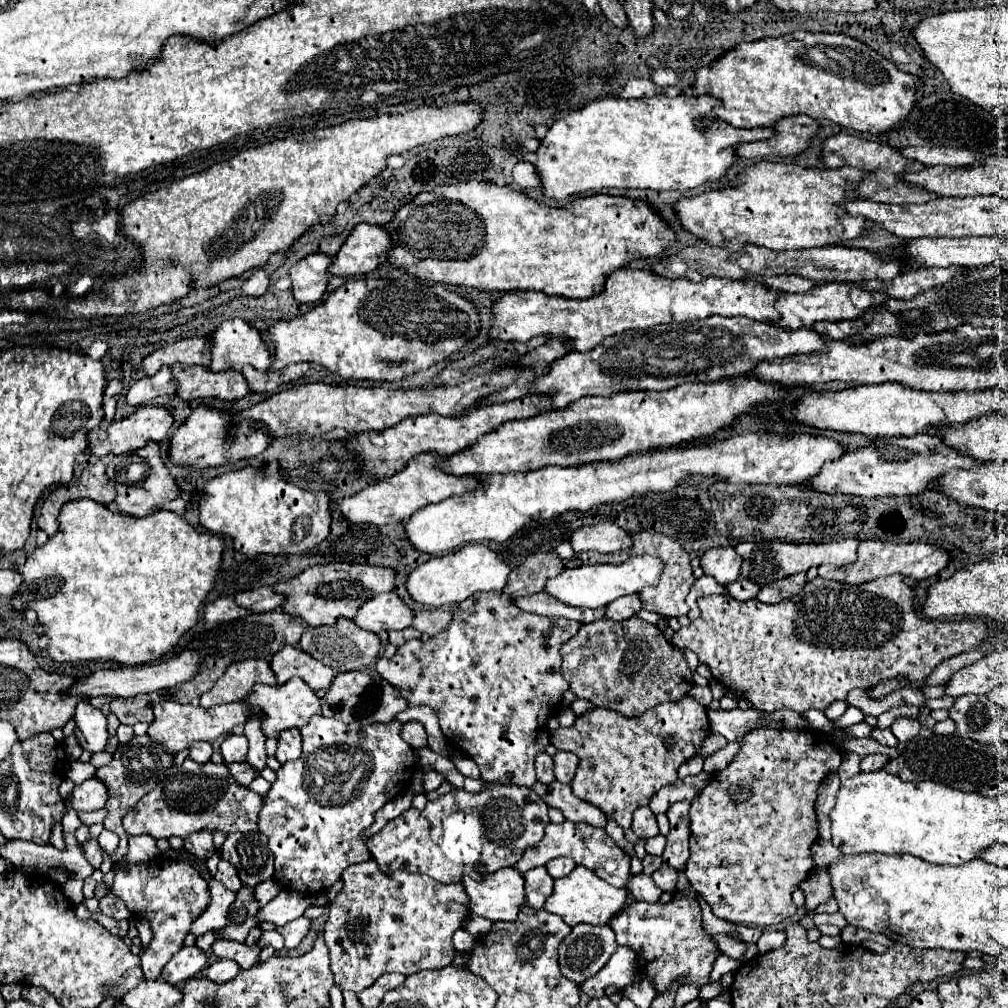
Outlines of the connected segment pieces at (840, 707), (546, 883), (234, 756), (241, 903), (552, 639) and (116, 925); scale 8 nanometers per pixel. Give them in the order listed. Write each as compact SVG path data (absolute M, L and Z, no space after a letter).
M836 701L836 703L832 703L826 711L824 711L824 715L830 719L830 721L836 721L838 717L842 717L842 713L848 709L848 703L846 701Z
M536 867L528 873L524 873L524 879L526 879L526 895L528 895L526 905L536 911L544 909L546 899L554 891L554 879L548 875L546 867Z
M228 735L222 745L220 745L224 763L232 763L232 761L246 761L246 753L248 753L248 739L244 735Z
M242 887L242 889L236 893L236 900L232 904L230 914L228 915L228 919L230 919L230 921L234 921L234 919L236 919L235 914L240 907L246 907L248 911L252 911L252 914L251 912L247 912L246 917L250 917L250 915L256 915L256 913L258 913L258 909L260 909L260 907L258 907L258 903L256 903L256 901L254 901L254 897L252 897L252 889L250 889L250 887Z
M488 591L484 595L472 595L458 603L452 623L436 637L426 641L412 639L404 643L392 659L378 659L376 671L410 699L410 705L430 705L438 719L440 729L452 747L462 749L474 759L482 771L486 783L516 783L532 787L536 779L534 759L546 751L548 719L554 717L562 703L562 695L570 691L568 681L560 671L560 649L576 635L580 623L564 617L544 617L530 611L522 611L502 591Z
M92 913L92 919L100 925L104 925L112 935L126 937L126 933L128 933L128 921L116 921L114 917L108 917L104 913Z

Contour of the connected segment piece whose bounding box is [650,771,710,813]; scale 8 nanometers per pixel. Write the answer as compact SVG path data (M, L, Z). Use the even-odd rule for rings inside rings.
M706 771L686 777L686 779L678 779L674 785L662 787L650 801L650 809L654 813L664 813L668 811L668 807L676 801L692 801L702 789L704 785L710 781L710 775Z

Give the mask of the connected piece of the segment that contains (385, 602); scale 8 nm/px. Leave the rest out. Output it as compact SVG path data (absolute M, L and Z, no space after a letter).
M384 593L368 599L364 607L360 607L354 623L366 631L392 631L392 629L406 629L414 621L414 611L408 607L398 593Z

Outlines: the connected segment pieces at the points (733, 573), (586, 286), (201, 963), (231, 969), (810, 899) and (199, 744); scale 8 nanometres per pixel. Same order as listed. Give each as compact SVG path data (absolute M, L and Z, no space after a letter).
M718 547L718 549L708 549L702 559L702 569L706 575L714 577L718 583L734 583L740 577L740 555L736 553L734 547Z
M490 181L442 185L430 193L420 193L396 211L386 229L394 243L388 259L414 277L486 291L542 291L570 299L598 295L604 291L604 283L612 271L632 261L660 255L676 243L676 231L642 199L600 193L550 207L508 185L498 187Z
M196 945L182 947L166 963L166 967L162 971L162 979L172 983L172 985L178 985L178 983L202 973L206 965L208 965L208 955L200 947L196 947Z
M218 959L216 963L208 965L208 969L206 969L206 977L216 983L226 983L226 981L234 979L238 973L240 973L238 963L230 961L230 959Z
M822 869L812 871L812 875L806 879L806 883L800 883L800 887L806 893L806 907L808 907L808 911L814 911L816 905L824 903L832 895L830 877Z
M196 741L190 747L190 757L196 763L206 763L212 757L212 745L208 741Z

